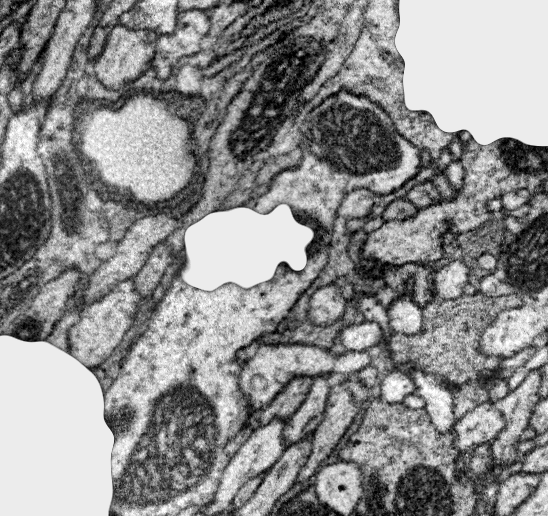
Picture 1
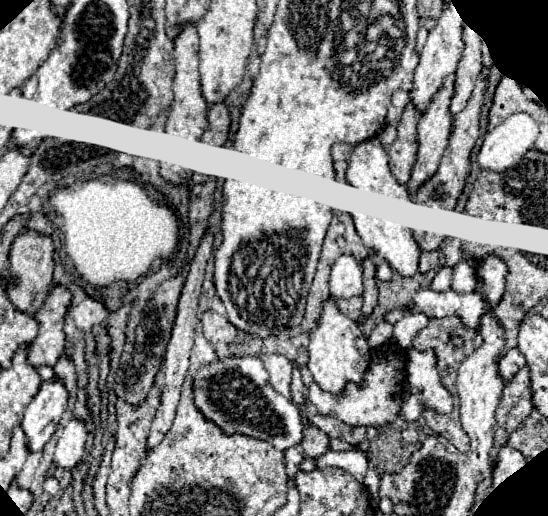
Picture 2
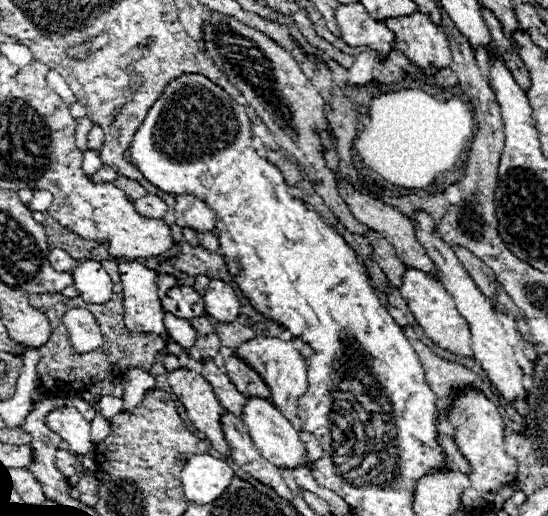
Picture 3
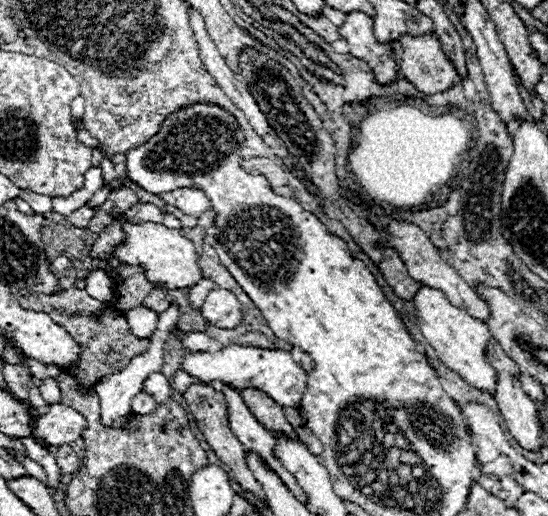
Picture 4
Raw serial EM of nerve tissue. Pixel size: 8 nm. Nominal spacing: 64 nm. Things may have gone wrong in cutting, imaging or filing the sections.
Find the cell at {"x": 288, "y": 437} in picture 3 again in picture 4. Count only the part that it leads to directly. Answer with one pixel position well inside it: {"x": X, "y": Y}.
{"x": 295, "y": 457}

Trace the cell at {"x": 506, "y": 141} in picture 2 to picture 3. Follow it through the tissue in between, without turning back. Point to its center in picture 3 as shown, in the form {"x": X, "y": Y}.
{"x": 204, "y": 478}

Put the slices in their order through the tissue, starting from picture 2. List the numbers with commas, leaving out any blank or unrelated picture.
2, 4, 1, 3

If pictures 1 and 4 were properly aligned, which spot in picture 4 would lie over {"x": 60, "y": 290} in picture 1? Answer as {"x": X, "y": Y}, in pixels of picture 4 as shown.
{"x": 487, "y": 290}

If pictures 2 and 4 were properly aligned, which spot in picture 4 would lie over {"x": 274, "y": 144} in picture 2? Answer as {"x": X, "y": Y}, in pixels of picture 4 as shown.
{"x": 355, "y": 320}

